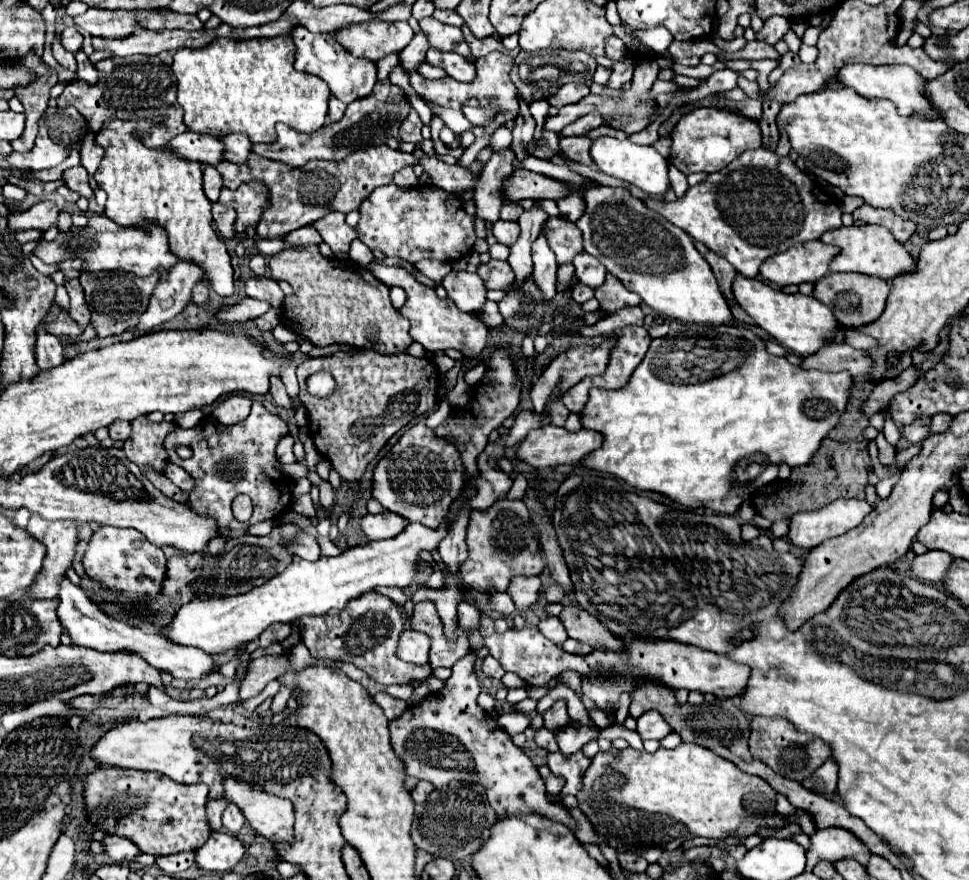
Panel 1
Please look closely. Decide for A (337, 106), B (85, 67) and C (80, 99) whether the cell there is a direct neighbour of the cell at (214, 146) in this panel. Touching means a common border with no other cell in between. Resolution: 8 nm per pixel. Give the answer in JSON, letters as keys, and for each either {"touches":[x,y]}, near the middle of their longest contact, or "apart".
{"A":"apart","B":"apart","C":{"touches":[175,136]}}

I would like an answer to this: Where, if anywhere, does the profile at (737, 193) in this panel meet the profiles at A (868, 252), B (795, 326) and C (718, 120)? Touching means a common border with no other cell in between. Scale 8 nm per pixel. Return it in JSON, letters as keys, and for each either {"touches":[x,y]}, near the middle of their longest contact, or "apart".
{"A":{"touches":[829,229]},"B":{"touches":[745,275]},"C":{"touches":[733,159]}}

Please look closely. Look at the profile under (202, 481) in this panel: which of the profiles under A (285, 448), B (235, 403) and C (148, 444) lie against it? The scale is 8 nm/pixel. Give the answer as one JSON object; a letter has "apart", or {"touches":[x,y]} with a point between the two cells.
{"A":{"touches":[275,449]},"B":{"touches":[236,422]},"C":{"touches":[164,443]}}

